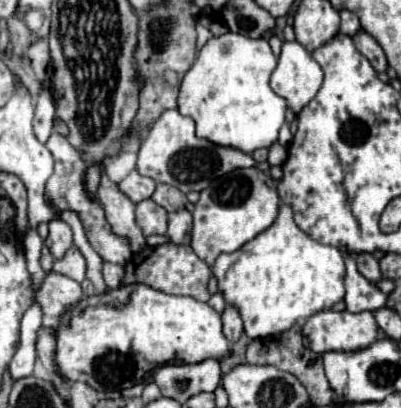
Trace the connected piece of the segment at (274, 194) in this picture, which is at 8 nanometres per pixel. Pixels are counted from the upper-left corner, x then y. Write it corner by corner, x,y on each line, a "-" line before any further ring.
258,167
236,169
210,183
200,191
200,199
194,205
194,227
192,243
194,253
208,265
216,261
220,253
234,253
244,243
254,239
258,233
266,231
278,213
278,191
276,181

